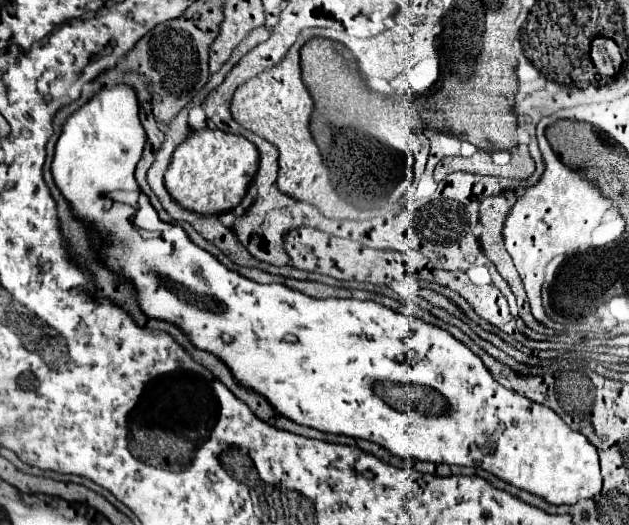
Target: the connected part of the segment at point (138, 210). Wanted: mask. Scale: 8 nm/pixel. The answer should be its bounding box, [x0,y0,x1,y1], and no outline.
[51,83,603,505]

